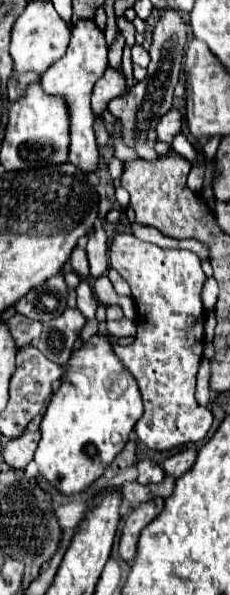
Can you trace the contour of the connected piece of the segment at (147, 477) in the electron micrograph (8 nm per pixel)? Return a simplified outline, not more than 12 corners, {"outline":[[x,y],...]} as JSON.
{"outline":[[151,459],[137,463],[139,477],[143,485],[161,483],[165,471],[159,463]]}

